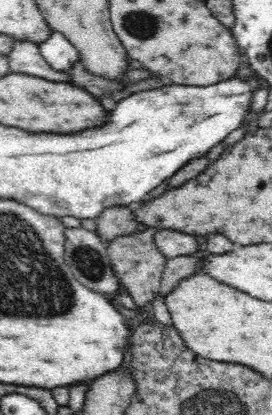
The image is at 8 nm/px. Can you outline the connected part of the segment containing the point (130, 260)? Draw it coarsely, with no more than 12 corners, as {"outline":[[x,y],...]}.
{"outline":[[162,228],[116,238],[113,271],[138,307],[160,294]]}

